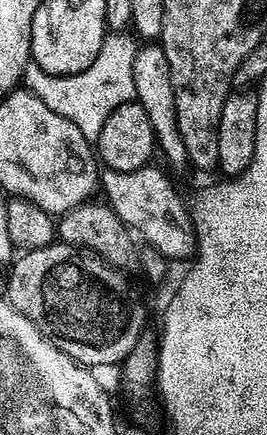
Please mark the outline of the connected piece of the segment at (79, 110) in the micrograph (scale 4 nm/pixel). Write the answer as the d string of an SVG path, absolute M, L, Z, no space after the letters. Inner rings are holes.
M108 39L99 49L99 53L90 63L90 67L84 68L83 71L68 77L54 76L42 71L36 62L29 61L24 68L22 83L48 109L55 114L62 115L68 122L74 123L86 141L92 141L100 133L101 127L109 115L118 106L126 104L136 96L132 75L133 56L131 50L128 52L122 44Z

